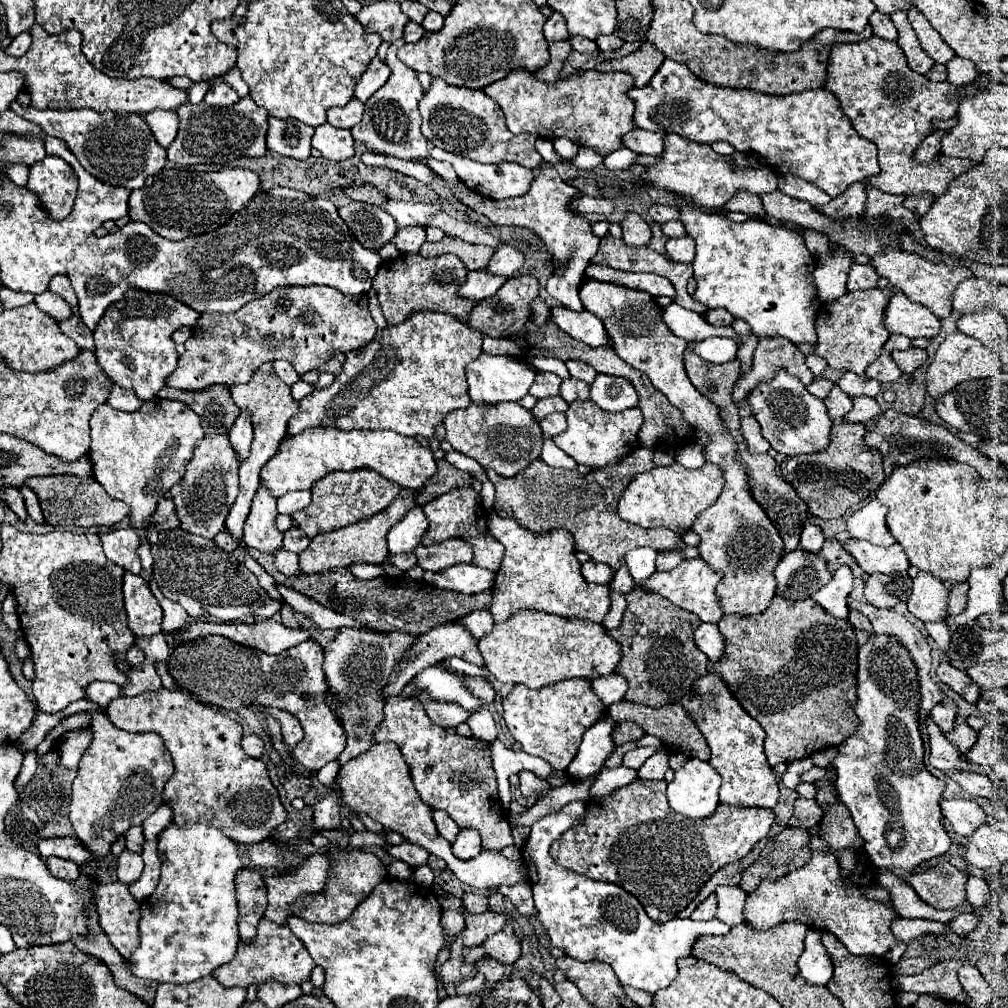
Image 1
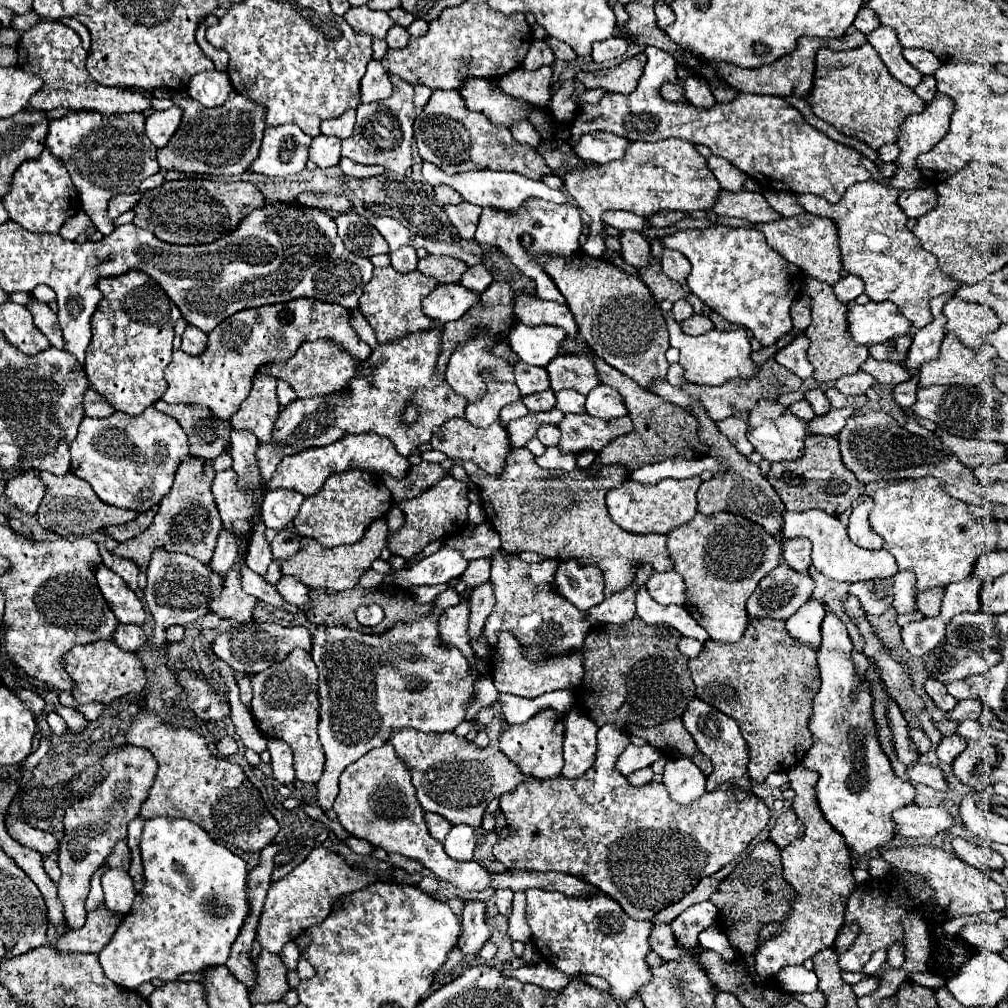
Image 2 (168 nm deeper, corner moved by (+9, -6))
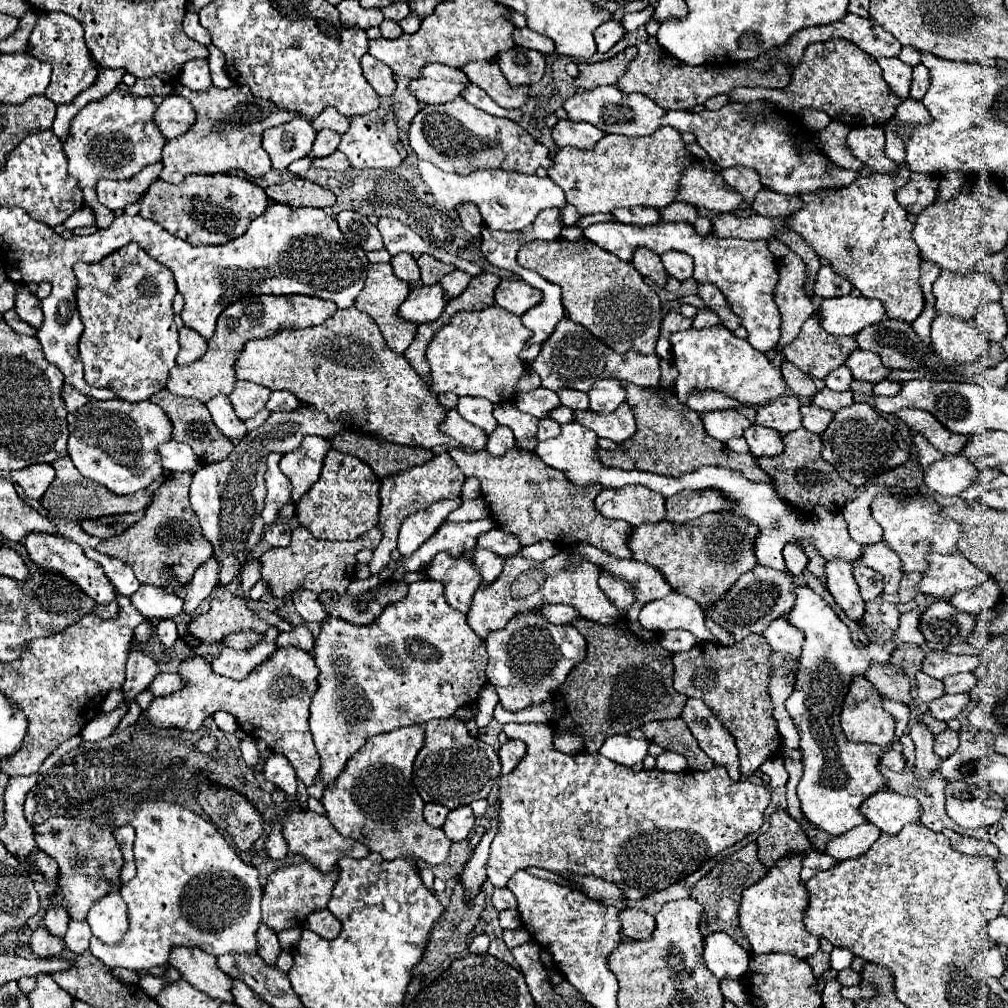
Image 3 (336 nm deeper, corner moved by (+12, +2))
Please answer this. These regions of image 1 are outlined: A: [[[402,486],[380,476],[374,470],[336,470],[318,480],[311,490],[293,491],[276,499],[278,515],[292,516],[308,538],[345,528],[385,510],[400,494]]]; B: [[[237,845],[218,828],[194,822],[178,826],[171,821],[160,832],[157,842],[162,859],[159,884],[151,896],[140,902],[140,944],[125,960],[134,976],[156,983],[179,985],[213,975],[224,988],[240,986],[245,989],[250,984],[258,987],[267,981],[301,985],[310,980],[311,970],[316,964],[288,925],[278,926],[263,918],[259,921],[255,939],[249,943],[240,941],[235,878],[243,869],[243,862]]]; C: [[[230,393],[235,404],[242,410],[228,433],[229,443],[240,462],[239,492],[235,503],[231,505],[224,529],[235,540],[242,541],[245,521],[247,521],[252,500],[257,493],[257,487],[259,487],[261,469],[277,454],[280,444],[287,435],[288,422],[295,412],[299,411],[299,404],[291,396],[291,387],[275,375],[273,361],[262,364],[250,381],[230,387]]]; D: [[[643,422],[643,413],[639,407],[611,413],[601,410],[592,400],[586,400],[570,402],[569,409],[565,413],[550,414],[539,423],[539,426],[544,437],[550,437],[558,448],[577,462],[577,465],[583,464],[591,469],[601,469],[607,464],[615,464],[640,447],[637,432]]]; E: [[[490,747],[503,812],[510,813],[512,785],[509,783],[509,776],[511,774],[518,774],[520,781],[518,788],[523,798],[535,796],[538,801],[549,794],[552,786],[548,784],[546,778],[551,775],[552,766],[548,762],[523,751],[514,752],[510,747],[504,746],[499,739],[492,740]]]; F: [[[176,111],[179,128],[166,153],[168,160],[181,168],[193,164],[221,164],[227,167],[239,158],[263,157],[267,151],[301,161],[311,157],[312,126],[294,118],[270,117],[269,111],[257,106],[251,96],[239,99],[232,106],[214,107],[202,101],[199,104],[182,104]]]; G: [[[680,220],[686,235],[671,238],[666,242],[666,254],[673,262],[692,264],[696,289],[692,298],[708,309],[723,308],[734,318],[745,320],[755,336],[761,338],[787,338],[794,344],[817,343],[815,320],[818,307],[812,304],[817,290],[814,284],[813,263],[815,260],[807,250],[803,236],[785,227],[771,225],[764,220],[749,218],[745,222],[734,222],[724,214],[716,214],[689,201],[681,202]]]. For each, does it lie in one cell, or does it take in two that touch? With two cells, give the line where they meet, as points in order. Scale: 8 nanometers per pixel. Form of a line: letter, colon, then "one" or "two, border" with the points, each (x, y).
A: two, border (310, 490), (310, 502), (291, 515)
B: two, border (240, 941), (234, 956), (219, 965), (212, 974)
C: two, border (242, 411), (244, 410), (249, 415), (252, 434), (249, 453), (240, 463)
D: two, border (565, 413), (566, 427), (562, 432), (550, 437)
E: two, border (518, 774), (523, 769), (530, 770), (545, 781)
F: two, border (270, 117), (267, 120), (268, 127), (265, 136), (265, 144), (268, 150)
G: two, border (686, 235), (690, 237), (694, 244), (695, 252), (692, 263)

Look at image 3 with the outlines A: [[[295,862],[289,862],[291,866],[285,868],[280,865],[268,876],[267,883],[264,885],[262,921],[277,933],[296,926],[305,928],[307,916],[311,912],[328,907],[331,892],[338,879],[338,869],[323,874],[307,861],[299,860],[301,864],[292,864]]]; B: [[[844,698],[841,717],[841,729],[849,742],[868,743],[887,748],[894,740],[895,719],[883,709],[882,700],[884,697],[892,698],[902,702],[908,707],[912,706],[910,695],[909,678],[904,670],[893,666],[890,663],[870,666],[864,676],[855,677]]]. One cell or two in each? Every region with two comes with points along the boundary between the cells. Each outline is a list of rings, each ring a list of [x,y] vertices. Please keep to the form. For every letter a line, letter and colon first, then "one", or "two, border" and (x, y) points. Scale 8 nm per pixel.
A: one
B: two, border (864, 674), (864, 677), (883, 697)

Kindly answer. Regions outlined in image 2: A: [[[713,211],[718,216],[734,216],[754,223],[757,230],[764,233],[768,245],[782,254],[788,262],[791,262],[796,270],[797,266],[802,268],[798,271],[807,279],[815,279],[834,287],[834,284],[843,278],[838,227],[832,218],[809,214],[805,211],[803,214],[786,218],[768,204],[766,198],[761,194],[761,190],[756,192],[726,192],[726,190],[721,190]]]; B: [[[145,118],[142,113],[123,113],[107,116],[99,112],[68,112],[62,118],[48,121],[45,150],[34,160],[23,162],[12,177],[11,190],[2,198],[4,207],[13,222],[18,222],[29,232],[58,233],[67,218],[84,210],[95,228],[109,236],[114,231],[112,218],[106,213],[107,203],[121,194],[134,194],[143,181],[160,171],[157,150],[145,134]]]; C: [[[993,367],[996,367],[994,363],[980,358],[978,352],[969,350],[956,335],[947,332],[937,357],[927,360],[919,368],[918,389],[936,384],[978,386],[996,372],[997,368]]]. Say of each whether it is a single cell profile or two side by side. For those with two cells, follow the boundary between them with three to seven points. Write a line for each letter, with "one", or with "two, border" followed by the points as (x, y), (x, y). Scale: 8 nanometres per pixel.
A: two, border (784, 217), (770, 221), (756, 225)
B: two, border (45, 149), (55, 155), (63, 164), (70, 176), (77, 192), (80, 206), (83, 209)
C: one

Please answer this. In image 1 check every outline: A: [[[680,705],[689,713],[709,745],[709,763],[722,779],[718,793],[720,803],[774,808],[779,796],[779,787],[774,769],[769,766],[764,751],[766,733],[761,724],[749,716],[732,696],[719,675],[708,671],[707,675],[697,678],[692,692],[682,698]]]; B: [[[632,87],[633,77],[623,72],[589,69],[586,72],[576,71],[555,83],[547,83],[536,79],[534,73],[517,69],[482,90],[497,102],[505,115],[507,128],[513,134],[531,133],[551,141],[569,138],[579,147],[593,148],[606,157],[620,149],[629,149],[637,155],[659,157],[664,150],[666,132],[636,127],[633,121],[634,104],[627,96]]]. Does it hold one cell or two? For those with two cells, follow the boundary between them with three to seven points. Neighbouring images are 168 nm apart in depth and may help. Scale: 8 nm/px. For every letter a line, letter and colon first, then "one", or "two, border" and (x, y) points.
A: one
B: two, border (635, 126), (621, 139), (624, 148)

